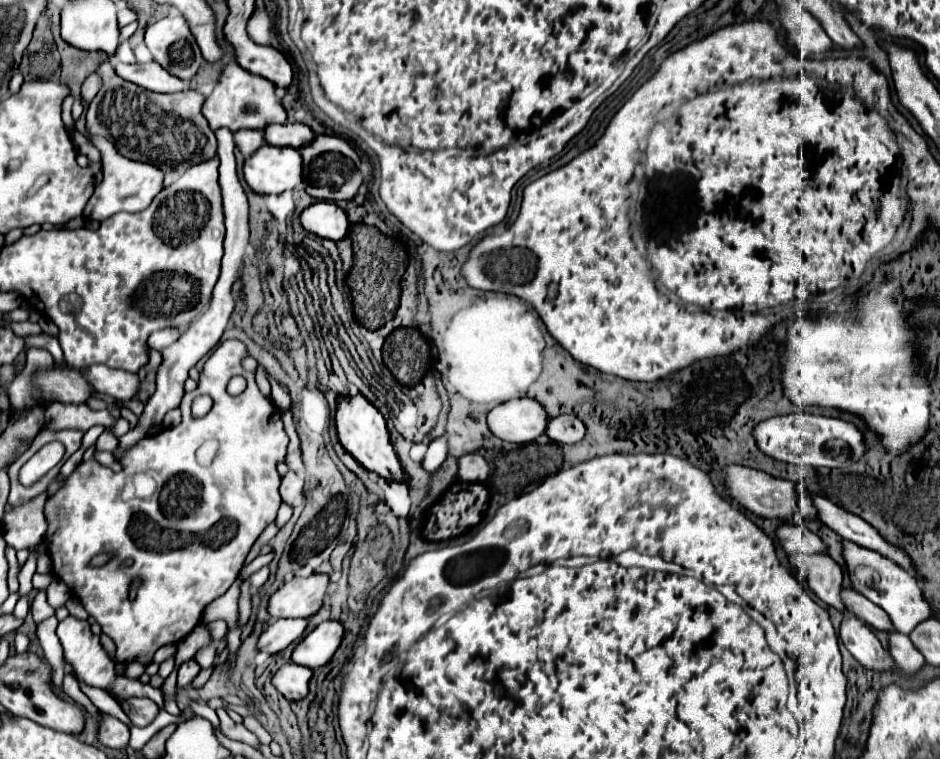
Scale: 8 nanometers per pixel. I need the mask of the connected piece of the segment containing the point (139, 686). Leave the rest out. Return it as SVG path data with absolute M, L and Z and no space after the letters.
M69 615L67 619L63 619L57 627L57 635L61 639L61 645L63 645L63 651L65 651L65 661L73 667L75 671L75 677L83 683L87 683L89 687L99 687L103 691L107 691L117 703L123 703L131 697L149 697L153 699L159 707L163 707L163 693L161 689L153 689L149 683L141 683L137 679L129 679L129 677L123 677L123 675L117 675L115 671L115 663L106 651L103 651L101 643L99 643L99 637L91 633L89 629L89 623L87 621L81 621L73 615Z

